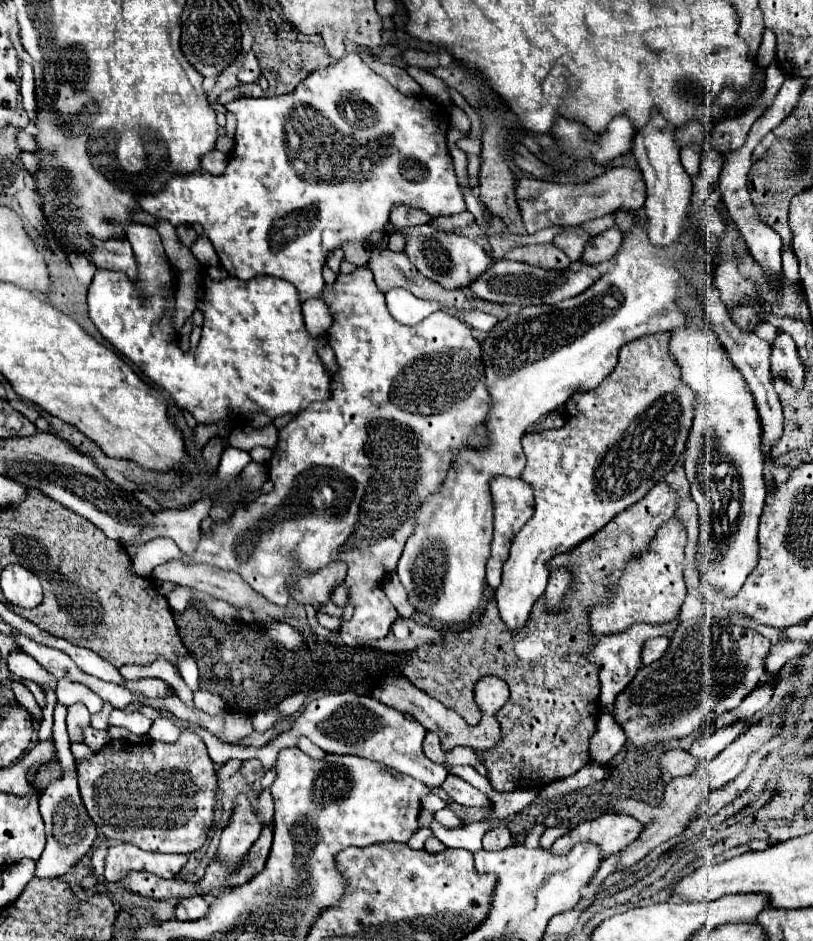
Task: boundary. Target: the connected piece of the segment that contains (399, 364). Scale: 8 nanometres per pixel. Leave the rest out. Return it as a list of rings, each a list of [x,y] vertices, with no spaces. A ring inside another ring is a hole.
[[[358,267],[354,273],[350,275],[338,275],[336,281],[332,285],[326,285],[320,299],[328,305],[330,315],[332,315],[332,335],[330,329],[326,333],[330,347],[336,353],[336,361],[338,361],[338,373],[332,377],[330,381],[330,399],[322,401],[322,403],[312,403],[308,405],[302,413],[298,413],[286,427],[282,427],[278,431],[278,443],[272,451],[272,459],[268,461],[268,469],[270,469],[270,477],[274,481],[274,489],[262,497],[258,497],[254,503],[250,503],[248,507],[240,507],[236,509],[236,513],[226,521],[226,523],[216,523],[212,535],[202,535],[200,543],[198,543],[198,551],[194,555],[186,555],[178,549],[178,545],[168,539],[168,537],[158,537],[152,539],[148,543],[144,543],[138,548],[128,551],[130,559],[132,559],[132,573],[134,575],[144,575],[144,579],[150,579],[154,567],[172,561],[172,559],[180,559],[186,563],[208,563],[208,565],[216,565],[224,571],[236,571],[242,575],[242,579],[264,599],[268,599],[268,603],[276,603],[278,607],[284,607],[288,603],[288,589],[286,589],[286,579],[292,575],[294,567],[306,567],[310,571],[316,571],[332,561],[344,561],[348,565],[348,577],[346,577],[346,585],[350,589],[350,599],[354,601],[354,615],[348,621],[346,629],[340,629],[340,637],[346,645],[350,647],[360,647],[362,641],[374,641],[374,639],[382,639],[388,629],[392,627],[392,623],[396,621],[398,613],[394,609],[394,605],[388,601],[388,597],[384,595],[384,591],[380,591],[380,583],[386,577],[386,573],[392,573],[396,569],[396,563],[402,555],[404,543],[406,539],[412,535],[414,529],[414,519],[416,519],[416,511],[418,511],[418,503],[424,501],[432,491],[436,491],[440,487],[440,483],[444,481],[444,475],[448,471],[448,467],[452,465],[456,453],[468,445],[468,437],[474,435],[474,429],[482,425],[482,421],[486,419],[488,407],[490,407],[490,395],[484,387],[484,363],[482,363],[482,351],[480,351],[480,343],[472,337],[470,329],[458,321],[456,317],[450,317],[442,311],[428,315],[424,321],[420,321],[414,327],[408,325],[400,325],[386,309],[386,301],[384,301],[384,293],[378,291],[372,271],[368,271],[368,267]]]

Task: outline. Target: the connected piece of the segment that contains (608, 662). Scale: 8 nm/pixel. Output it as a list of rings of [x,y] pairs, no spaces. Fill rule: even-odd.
[[[676,617],[672,623],[660,623],[660,625],[646,625],[646,623],[636,623],[636,627],[630,627],[630,631],[622,631],[622,635],[604,635],[596,643],[594,649],[588,651],[588,659],[604,667],[600,671],[600,703],[608,709],[612,709],[616,695],[624,691],[624,687],[634,679],[638,669],[642,667],[640,663],[640,651],[646,639],[658,637],[658,635],[668,635],[668,631],[674,631],[680,623],[680,617]]]

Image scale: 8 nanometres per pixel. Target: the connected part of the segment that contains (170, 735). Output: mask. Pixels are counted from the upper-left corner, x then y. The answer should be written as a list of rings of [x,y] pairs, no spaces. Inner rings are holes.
[[[156,719],[154,721],[154,725],[152,725],[152,729],[150,729],[150,737],[152,739],[156,739],[156,741],[174,741],[174,739],[178,739],[180,737],[180,727],[176,727],[172,721],[168,721],[168,719]]]

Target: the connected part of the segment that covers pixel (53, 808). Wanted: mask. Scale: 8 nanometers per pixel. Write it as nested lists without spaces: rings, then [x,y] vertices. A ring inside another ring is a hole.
[[[76,771],[62,775],[60,779],[52,779],[46,791],[40,797],[40,813],[46,825],[46,849],[42,857],[36,861],[34,877],[38,879],[58,879],[70,873],[86,855],[96,839],[96,825],[86,813],[86,807],[80,799],[78,791],[78,775]]]

